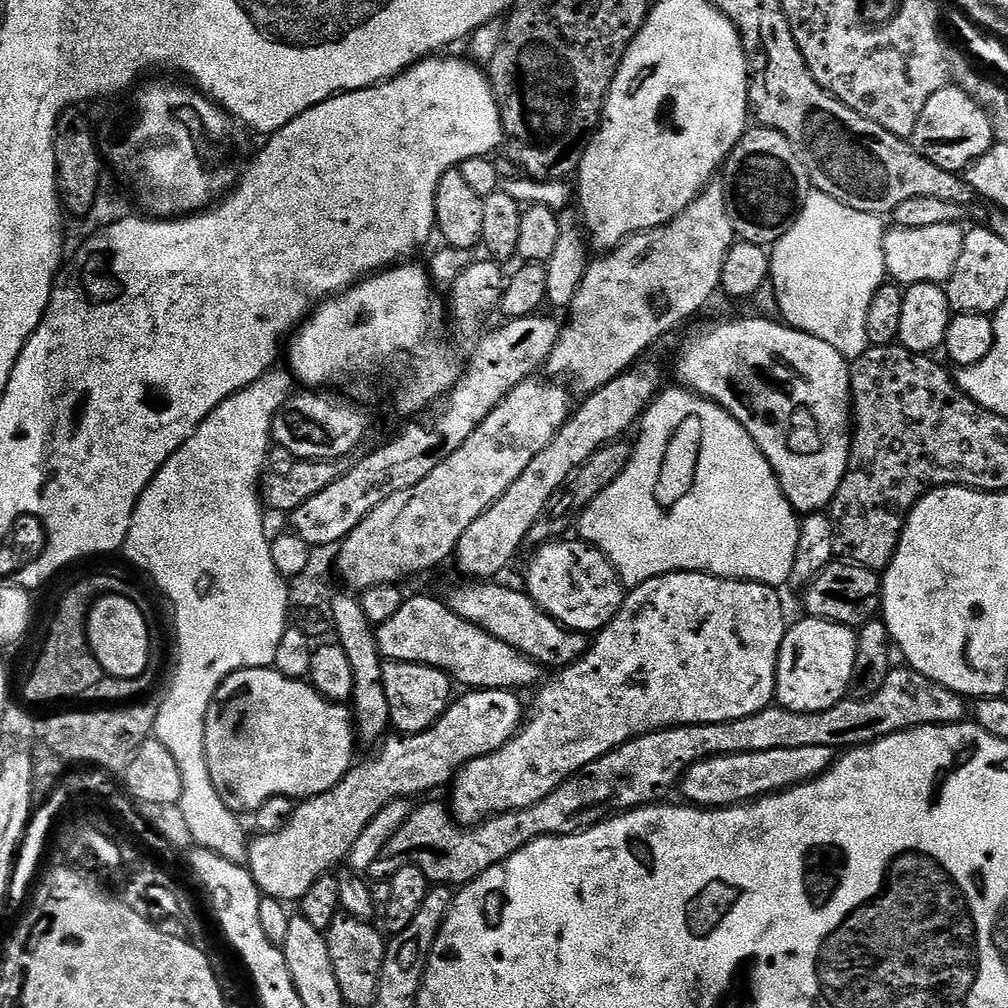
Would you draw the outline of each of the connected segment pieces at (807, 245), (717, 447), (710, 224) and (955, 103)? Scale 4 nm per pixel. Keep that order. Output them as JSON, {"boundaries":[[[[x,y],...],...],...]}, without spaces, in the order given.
{"boundaries":[[[[809,191],[806,202],[790,230],[774,245],[771,245],[772,270],[770,279],[777,294],[777,306],[783,323],[789,328],[806,329],[814,338],[830,342],[838,354],[854,362],[869,348],[866,338],[866,310],[870,310],[870,298],[885,283],[884,233],[885,221],[881,217],[854,210],[830,194]]],[[[683,386],[675,387],[665,387],[645,408],[638,421],[640,437],[634,440],[632,457],[626,470],[622,470],[620,477],[610,482],[610,486],[606,486],[606,490],[602,490],[602,494],[598,494],[598,498],[594,498],[590,506],[586,506],[578,521],[579,539],[597,548],[612,563],[614,570],[620,575],[620,583],[628,590],[637,588],[642,582],[650,582],[650,578],[658,578],[671,572],[706,572],[710,576],[720,577],[721,580],[753,580],[759,584],[787,585],[792,579],[792,567],[798,550],[800,520],[796,509],[780,488],[776,471],[770,466],[762,450],[758,450],[754,438],[750,438],[744,427],[724,408],[719,408],[713,400],[705,400]]],[[[713,182],[700,193],[700,197],[694,202],[690,202],[690,206],[686,206],[686,210],[682,210],[682,214],[678,214],[670,222],[666,222],[657,228],[647,228],[644,232],[635,232],[633,236],[629,236],[619,244],[617,248],[605,251],[603,254],[589,263],[585,270],[585,276],[581,280],[581,285],[578,286],[577,293],[570,305],[570,312],[572,317],[560,329],[560,337],[554,346],[554,350],[548,355],[548,362],[546,365],[546,372],[549,377],[562,378],[558,376],[565,376],[566,379],[572,380],[571,387],[577,393],[587,394],[596,392],[602,386],[606,386],[614,378],[618,378],[621,372],[627,372],[629,368],[633,367],[641,359],[640,356],[647,350],[651,344],[656,344],[663,338],[667,332],[675,330],[679,324],[684,324],[708,299],[711,298],[715,292],[720,288],[720,279],[722,278],[722,262],[726,262],[726,254],[732,248],[734,243],[734,233],[730,226],[730,218],[726,214],[726,202],[724,201],[724,185],[720,182]]],[[[949,86],[938,90],[938,94],[926,102],[910,143],[914,151],[934,162],[934,166],[960,174],[992,149],[995,140],[996,135],[986,112],[974,102],[974,98],[970,98],[970,94],[966,94],[966,90]]]]}

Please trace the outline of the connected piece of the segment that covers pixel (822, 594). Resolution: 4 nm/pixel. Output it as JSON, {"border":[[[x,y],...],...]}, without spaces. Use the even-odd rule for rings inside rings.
{"border":[[[833,562],[827,564],[803,589],[804,608],[814,620],[841,624],[853,630],[867,620],[877,619],[882,608],[882,576],[857,564]]]}

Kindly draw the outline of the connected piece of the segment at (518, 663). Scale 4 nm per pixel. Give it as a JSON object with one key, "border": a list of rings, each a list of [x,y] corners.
{"border":[[[409,595],[398,613],[394,614],[390,621],[377,627],[376,641],[381,657],[385,661],[414,662],[437,668],[448,673],[457,685],[465,684],[463,687],[468,690],[478,688],[521,690],[520,688],[528,688],[531,684],[541,683],[541,665],[535,664],[521,652],[514,650],[514,646],[506,646],[506,642],[498,642],[498,638],[486,634],[486,630],[466,622],[458,614],[454,614],[443,599],[435,600],[432,596]]]}

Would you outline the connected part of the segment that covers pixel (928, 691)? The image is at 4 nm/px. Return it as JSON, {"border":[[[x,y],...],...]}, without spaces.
{"border":[[[907,666],[893,667],[882,690],[865,700],[845,698],[821,712],[791,712],[789,708],[769,706],[758,714],[730,722],[683,724],[636,736],[613,752],[582,766],[558,790],[546,794],[542,802],[517,812],[502,812],[481,824],[465,826],[457,822],[449,805],[424,804],[413,807],[406,826],[386,842],[382,854],[367,875],[376,882],[387,882],[402,866],[413,864],[436,886],[463,886],[474,882],[490,866],[502,864],[530,842],[543,836],[573,836],[621,812],[659,804],[668,791],[679,785],[684,771],[708,756],[742,754],[758,750],[794,750],[798,746],[830,746],[851,750],[872,744],[887,736],[931,724],[947,726],[965,719],[965,697],[954,690],[918,674]]]}

